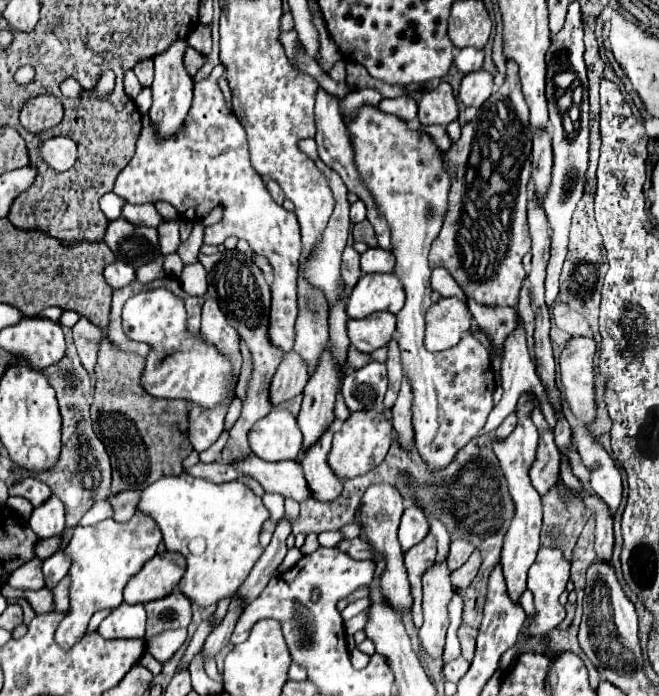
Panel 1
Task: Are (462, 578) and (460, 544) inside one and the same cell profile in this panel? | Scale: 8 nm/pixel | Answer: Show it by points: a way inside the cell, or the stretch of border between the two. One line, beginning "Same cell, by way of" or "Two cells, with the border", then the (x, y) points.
Two cells, with the border (452, 572), (456, 571), (457, 569), (460, 569), (469, 560), (469, 557), (473, 554), (473, 551), (475, 550)

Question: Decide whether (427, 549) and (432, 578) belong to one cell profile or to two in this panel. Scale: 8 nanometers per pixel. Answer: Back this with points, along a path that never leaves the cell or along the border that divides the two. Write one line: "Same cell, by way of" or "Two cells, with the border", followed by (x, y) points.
Two cells, with the border (418, 628), (421, 628), (424, 623), (421, 588), (423, 573), (424, 570), (428, 569), (428, 566), (432, 565), (432, 562), (436, 561)

